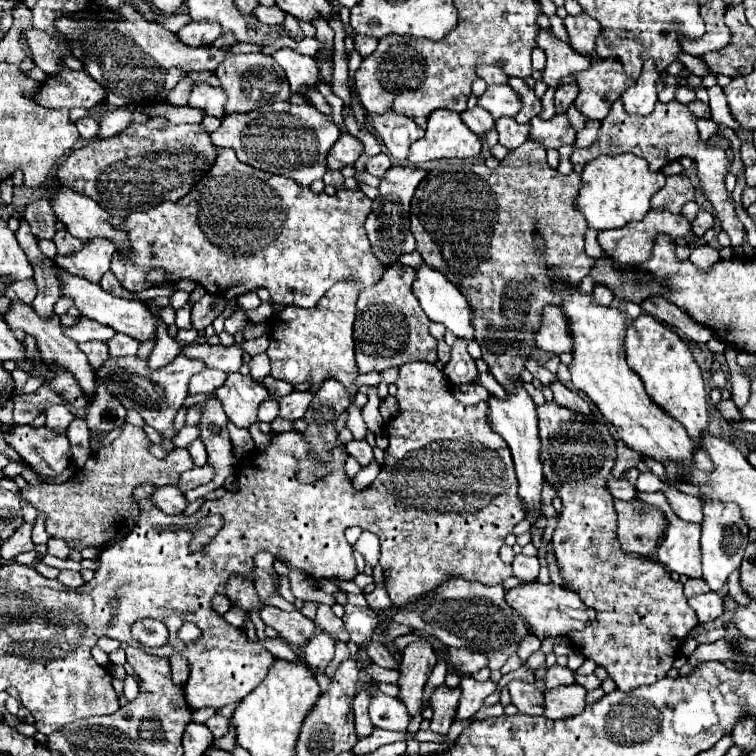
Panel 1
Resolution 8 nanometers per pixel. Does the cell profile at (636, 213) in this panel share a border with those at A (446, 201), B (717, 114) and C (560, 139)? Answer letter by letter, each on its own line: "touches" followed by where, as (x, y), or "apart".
A: touches (576, 205)
B: apart
C: apart

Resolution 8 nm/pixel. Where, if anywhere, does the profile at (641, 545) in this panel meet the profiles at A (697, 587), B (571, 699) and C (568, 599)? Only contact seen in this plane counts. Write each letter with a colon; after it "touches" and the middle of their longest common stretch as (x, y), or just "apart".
A: apart
B: apart
C: apart

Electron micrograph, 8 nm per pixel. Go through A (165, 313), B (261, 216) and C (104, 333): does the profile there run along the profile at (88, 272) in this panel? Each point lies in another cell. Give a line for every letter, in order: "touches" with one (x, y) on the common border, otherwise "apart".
A: apart
B: touches (111, 260)
C: apart

